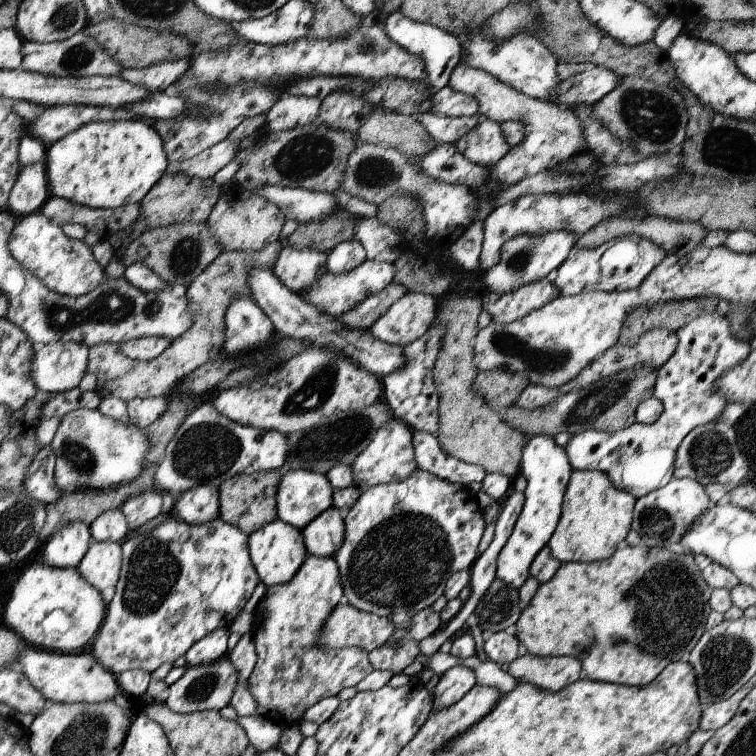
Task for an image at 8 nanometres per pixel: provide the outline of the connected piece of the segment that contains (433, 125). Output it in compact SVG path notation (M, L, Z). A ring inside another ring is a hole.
M426 111L415 116L438 145L455 143L477 126L481 118L478 114L470 117L444 117Z

